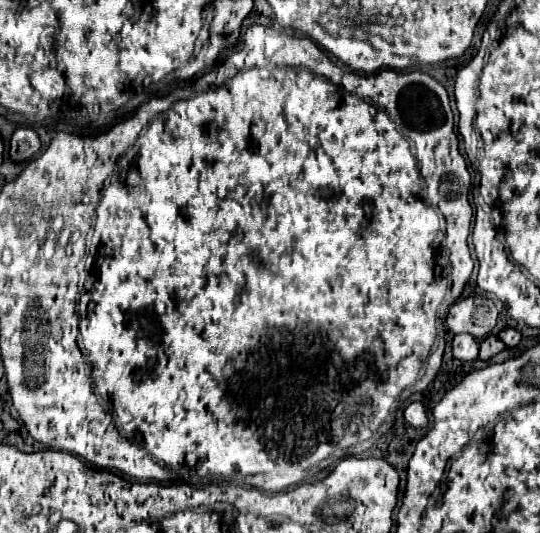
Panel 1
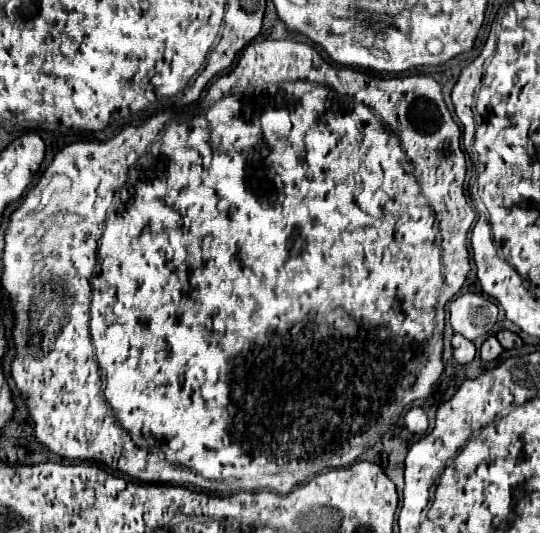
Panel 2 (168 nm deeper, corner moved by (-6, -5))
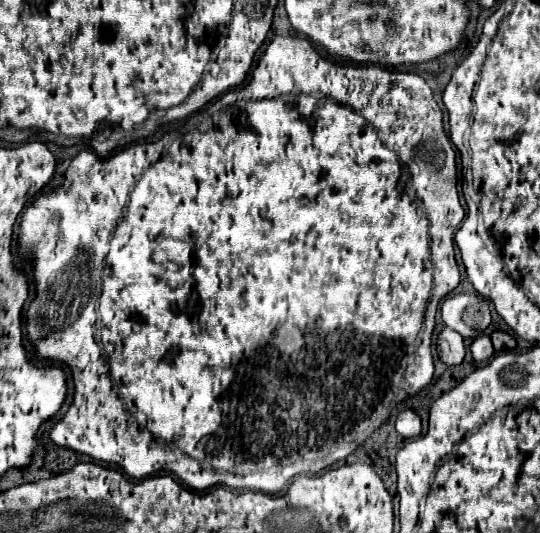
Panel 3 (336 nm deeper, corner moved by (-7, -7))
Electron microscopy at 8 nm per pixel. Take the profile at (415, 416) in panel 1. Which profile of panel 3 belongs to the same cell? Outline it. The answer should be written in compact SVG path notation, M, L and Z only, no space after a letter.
M404 410L396 420L396 430L404 438L418 438L422 434L422 420L414 410Z

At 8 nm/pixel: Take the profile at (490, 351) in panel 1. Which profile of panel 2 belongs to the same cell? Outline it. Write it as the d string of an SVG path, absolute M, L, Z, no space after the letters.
M489 336L489 338L483 342L483 346L481 346L479 352L481 352L481 360L491 362L491 360L495 360L495 358L503 352L503 348L501 348L501 344L497 342L495 336Z

